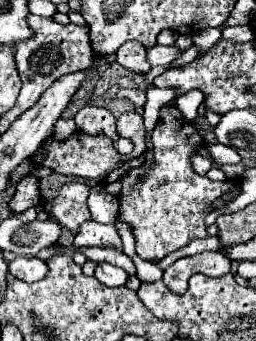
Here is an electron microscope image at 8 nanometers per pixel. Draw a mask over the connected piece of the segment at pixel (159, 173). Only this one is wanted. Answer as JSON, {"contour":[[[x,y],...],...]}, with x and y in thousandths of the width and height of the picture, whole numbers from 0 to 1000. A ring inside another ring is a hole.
{"contour":[[[684,302],[668,308],[637,308],[629,326],[629,355],[613,361],[605,384],[598,384],[598,431],[605,431],[605,490],[590,496],[590,507],[566,519],[559,537],[527,537],[527,519],[543,507],[543,496],[512,496],[480,525],[480,554],[473,554],[473,607],[465,607],[465,648],[496,648],[520,666],[520,689],[527,689],[527,730],[535,748],[566,765],[598,765],[598,760],[637,760],[645,748],[660,748],[668,736],[699,736],[723,718],[738,718],[754,701],[770,695],[809,695],[809,660],[801,660],[801,630],[816,625],[816,601],[863,578],[879,560],[918,548],[910,572],[934,572],[934,548],[910,531],[824,531],[801,513],[777,513],[754,501],[746,490],[746,460],[793,431],[793,402],[777,402],[770,378],[762,390],[738,390],[738,367],[723,349],[707,349],[707,326],[691,320]]]}

